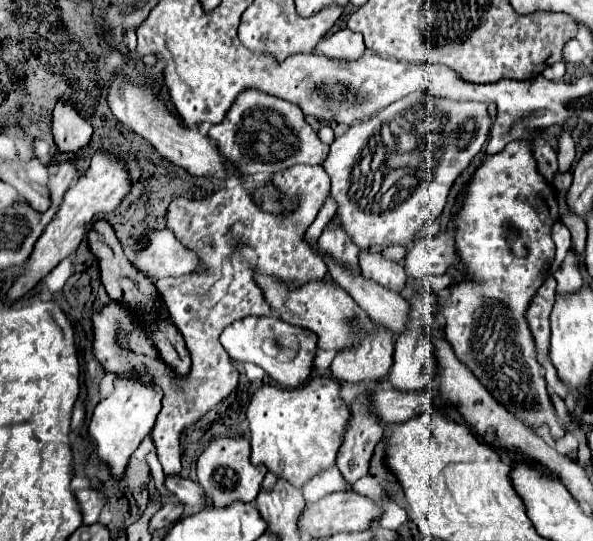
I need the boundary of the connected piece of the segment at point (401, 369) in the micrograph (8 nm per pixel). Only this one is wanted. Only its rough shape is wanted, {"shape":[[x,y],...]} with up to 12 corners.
{"shape":[[417,329],[395,339],[387,383],[423,393],[435,375],[433,349]]}

